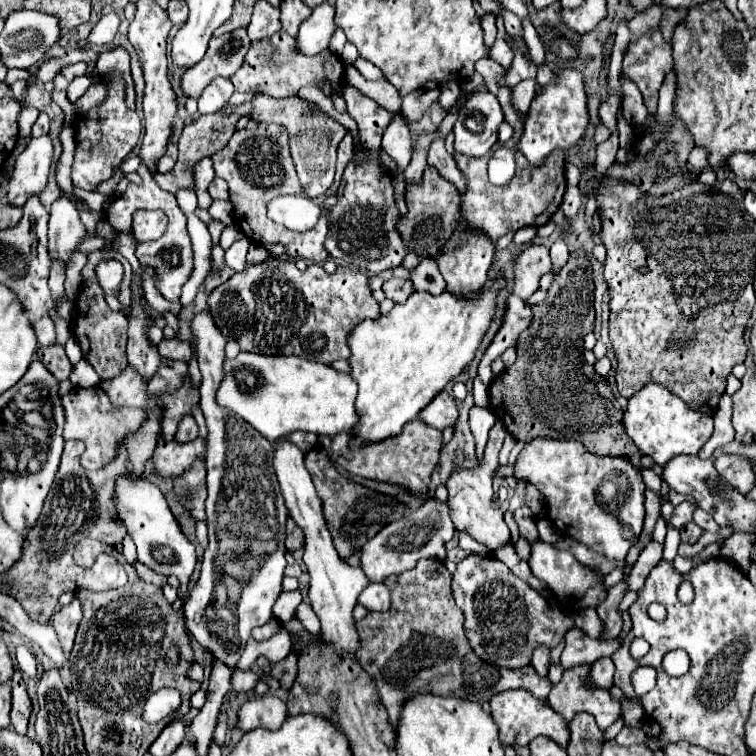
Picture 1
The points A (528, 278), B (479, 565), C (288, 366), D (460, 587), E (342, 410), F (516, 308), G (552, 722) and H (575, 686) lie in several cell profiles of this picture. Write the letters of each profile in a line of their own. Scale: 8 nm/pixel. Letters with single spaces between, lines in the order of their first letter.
A
B D
C E
F
G
H

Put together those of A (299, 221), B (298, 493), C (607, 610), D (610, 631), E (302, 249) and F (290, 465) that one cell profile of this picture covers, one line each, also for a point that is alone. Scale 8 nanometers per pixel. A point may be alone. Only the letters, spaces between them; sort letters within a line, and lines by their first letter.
A
B F
C D
E

